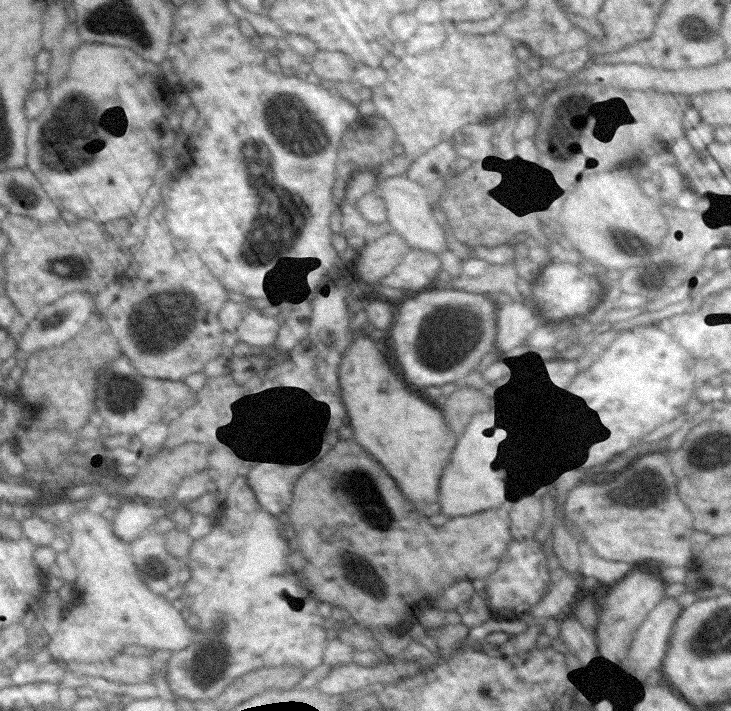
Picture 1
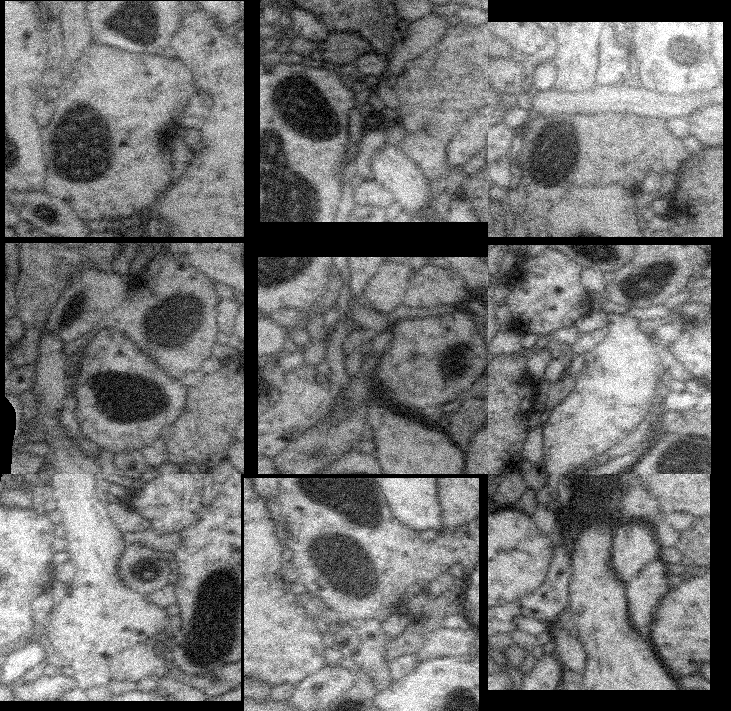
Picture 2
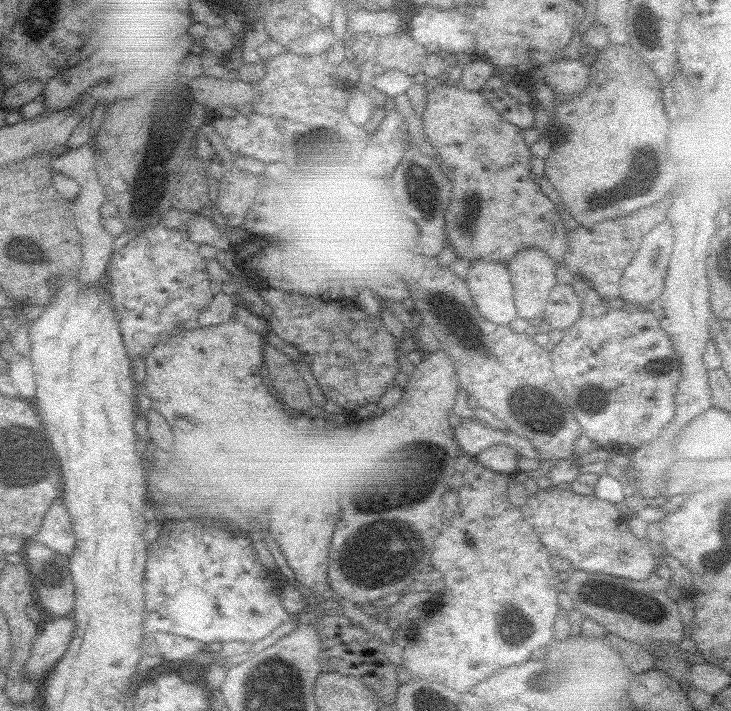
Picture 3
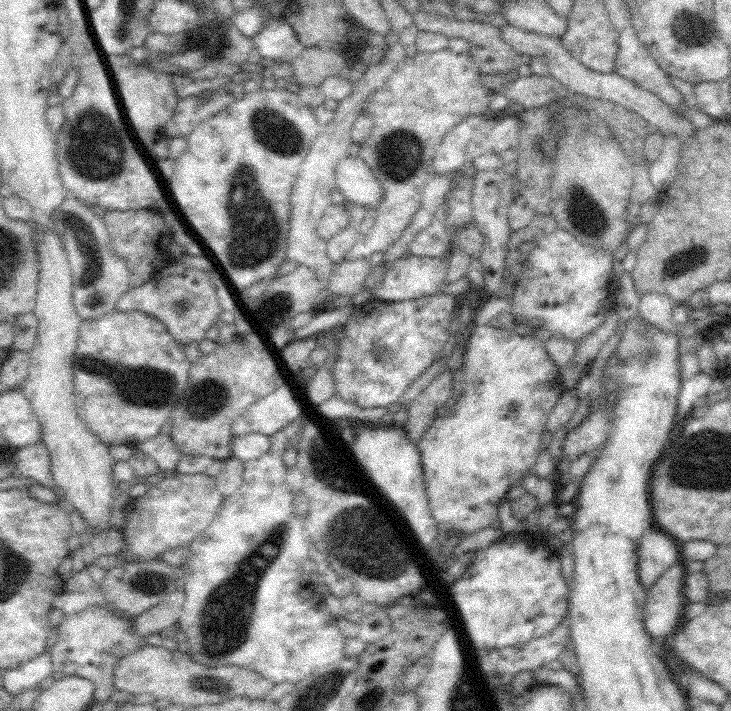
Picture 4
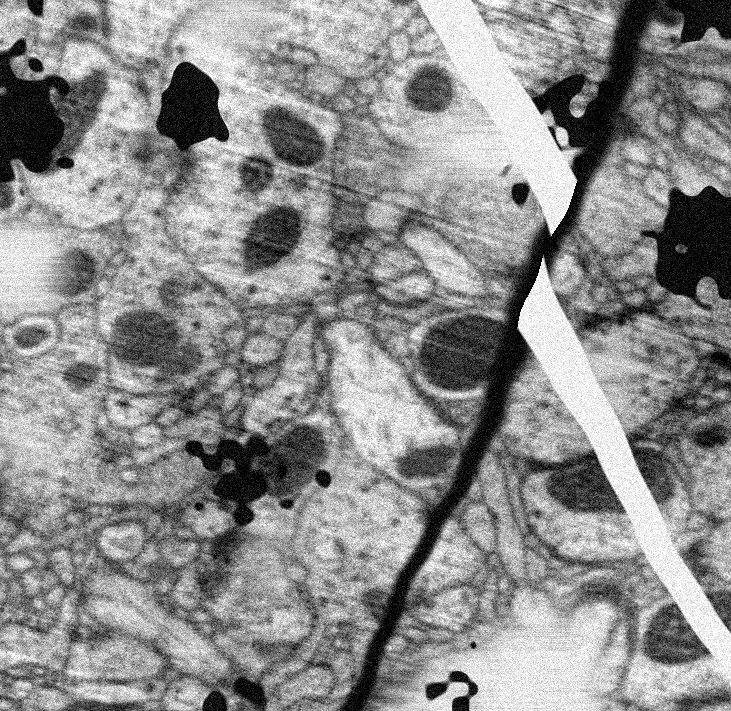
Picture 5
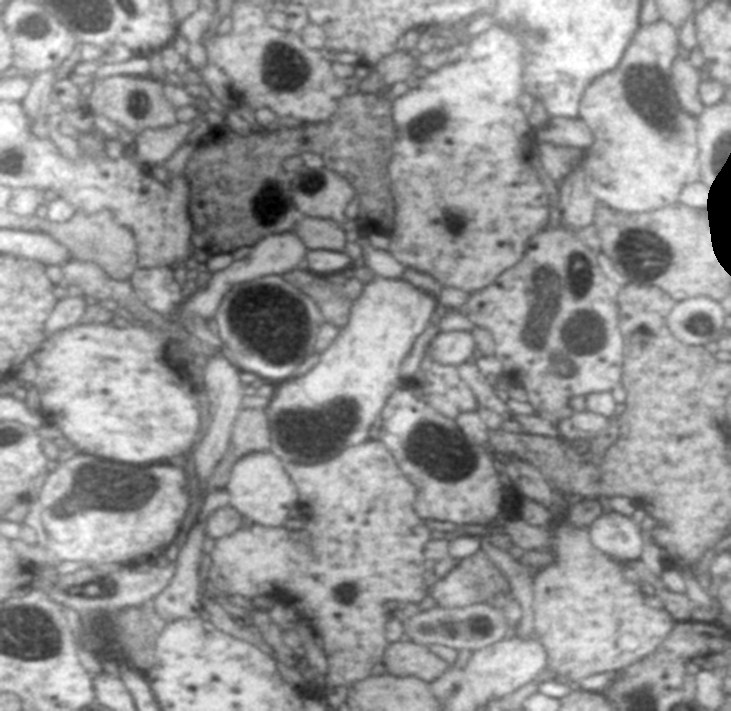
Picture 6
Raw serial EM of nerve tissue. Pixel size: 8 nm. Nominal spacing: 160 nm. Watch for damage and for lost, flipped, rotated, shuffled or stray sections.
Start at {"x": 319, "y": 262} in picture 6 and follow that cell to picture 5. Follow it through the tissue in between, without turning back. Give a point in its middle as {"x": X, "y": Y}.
{"x": 416, "y": 286}

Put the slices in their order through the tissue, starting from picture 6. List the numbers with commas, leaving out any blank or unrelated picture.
6, 5, 1, 2, 4, 3

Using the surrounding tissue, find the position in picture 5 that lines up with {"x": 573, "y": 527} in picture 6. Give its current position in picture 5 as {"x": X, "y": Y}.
{"x": 155, "y": 537}

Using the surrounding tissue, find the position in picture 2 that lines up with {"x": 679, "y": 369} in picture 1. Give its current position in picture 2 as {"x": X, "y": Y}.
{"x": 658, "y": 377}

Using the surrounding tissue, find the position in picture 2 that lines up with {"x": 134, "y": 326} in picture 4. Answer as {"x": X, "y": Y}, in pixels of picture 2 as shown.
{"x": 126, "y": 339}

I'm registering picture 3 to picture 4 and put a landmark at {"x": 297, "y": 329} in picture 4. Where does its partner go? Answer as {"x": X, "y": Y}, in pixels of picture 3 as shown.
{"x": 418, "y": 321}

